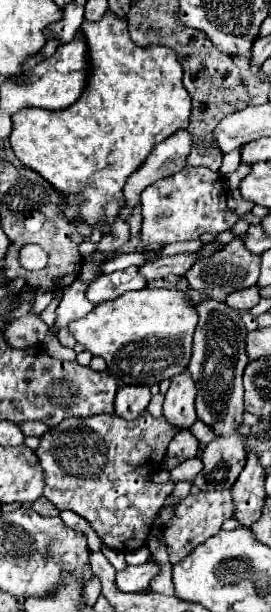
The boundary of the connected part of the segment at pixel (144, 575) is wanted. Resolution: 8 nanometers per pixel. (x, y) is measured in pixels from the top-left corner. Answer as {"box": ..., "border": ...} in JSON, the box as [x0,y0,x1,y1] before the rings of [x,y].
{"box":[116,561,158,593],"border":[[[146,561],[144,565],[126,567],[124,571],[116,573],[116,587],[120,587],[120,591],[124,593],[144,591],[156,573],[158,573],[156,561]]]}

